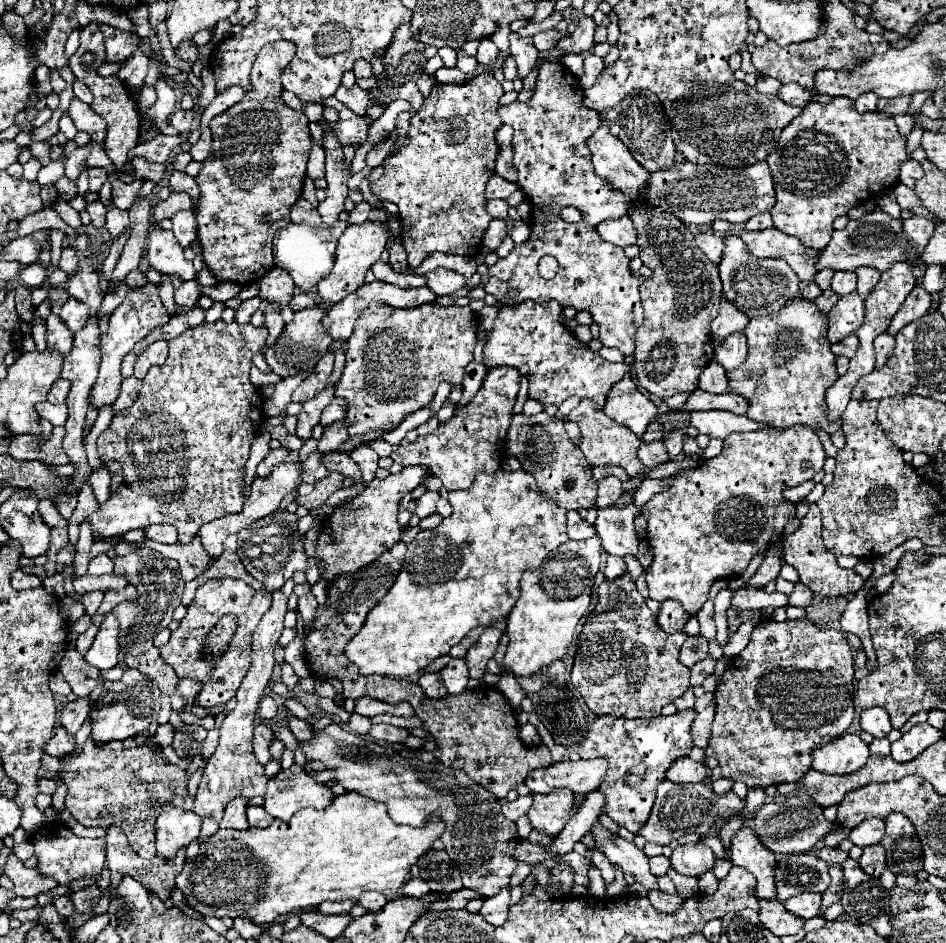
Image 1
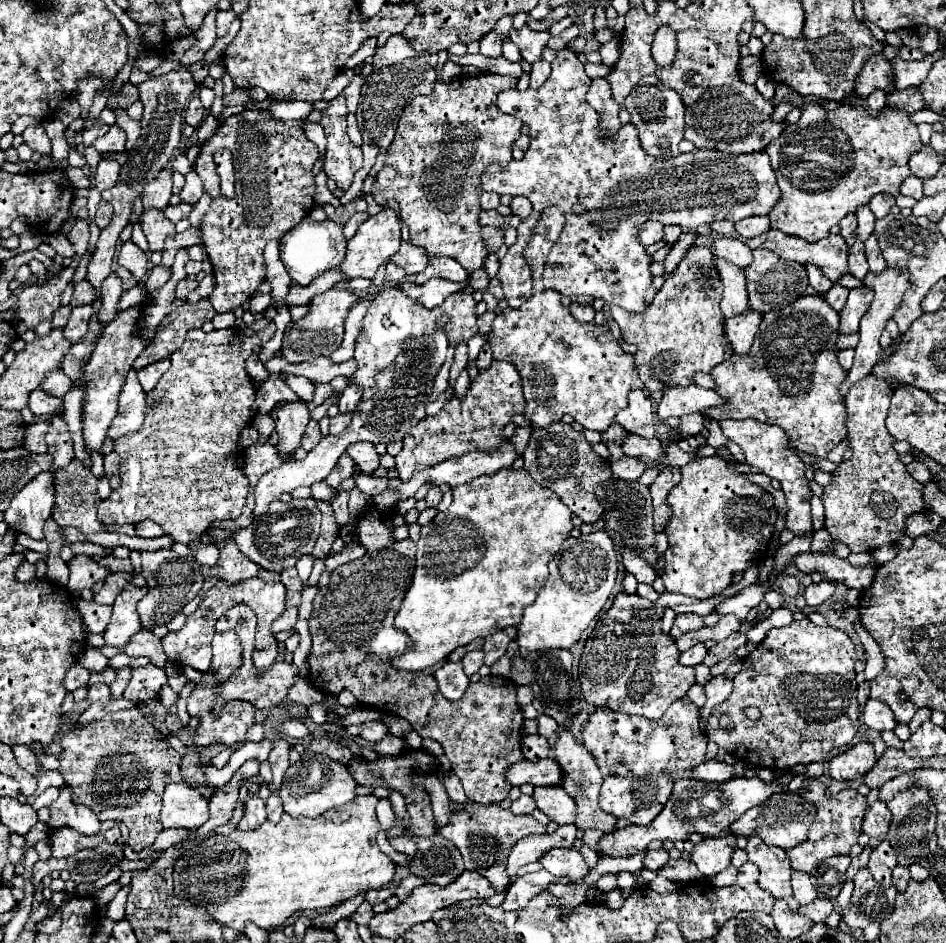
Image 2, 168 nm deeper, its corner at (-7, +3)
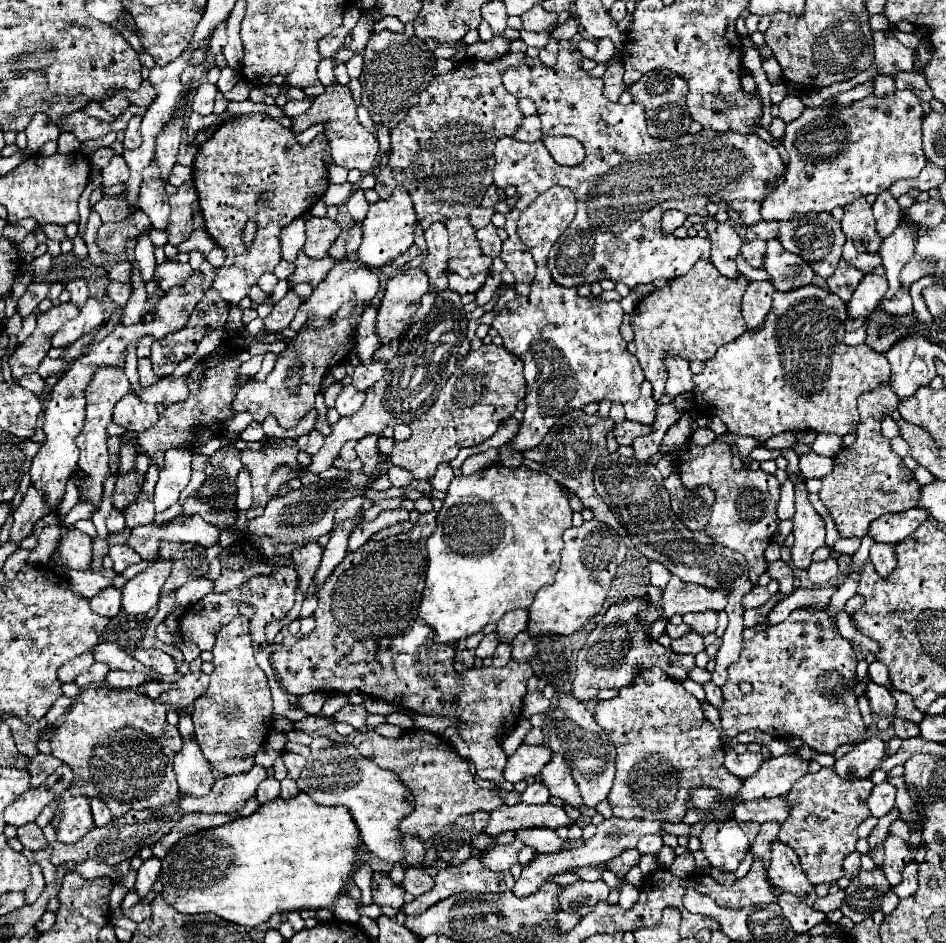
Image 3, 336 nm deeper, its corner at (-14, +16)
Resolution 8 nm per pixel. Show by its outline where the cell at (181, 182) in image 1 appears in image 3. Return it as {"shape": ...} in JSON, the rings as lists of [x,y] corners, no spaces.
{"shape":[[[175,164],[175,168],[171,170],[171,176],[167,178],[167,182],[171,186],[181,186],[183,182],[191,180],[193,178],[193,170],[187,168],[187,166],[181,166],[181,164]]]}

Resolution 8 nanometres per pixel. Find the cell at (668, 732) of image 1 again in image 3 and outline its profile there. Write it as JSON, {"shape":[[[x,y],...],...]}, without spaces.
{"shape":[[[647,668],[633,680],[631,686],[621,688],[613,700],[597,700],[595,720],[609,734],[617,748],[617,774],[607,796],[613,816],[617,818],[645,818],[677,824],[687,814],[691,788],[703,784],[703,788],[719,788],[723,796],[731,796],[739,790],[739,784],[743,784],[743,780],[731,776],[731,772],[723,768],[725,746],[721,742],[719,730],[715,730],[715,726],[703,716],[701,702],[689,694],[681,682],[671,680],[661,668]]]}

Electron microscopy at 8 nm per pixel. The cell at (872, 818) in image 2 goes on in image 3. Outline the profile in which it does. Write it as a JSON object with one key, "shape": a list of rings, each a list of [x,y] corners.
{"shape":[[[887,780],[881,784],[875,784],[867,798],[867,806],[873,816],[877,818],[885,816],[895,806],[895,786],[889,784]]]}

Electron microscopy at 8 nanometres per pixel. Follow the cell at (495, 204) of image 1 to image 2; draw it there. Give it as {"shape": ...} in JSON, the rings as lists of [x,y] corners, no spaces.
{"shape":[[[490,209],[490,211],[480,213],[480,223],[492,225],[492,227],[502,227],[502,225],[506,225],[506,217],[502,213],[498,213],[496,209]]]}

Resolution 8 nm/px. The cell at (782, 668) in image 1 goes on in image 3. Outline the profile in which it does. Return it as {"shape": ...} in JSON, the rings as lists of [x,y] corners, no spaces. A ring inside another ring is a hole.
{"shape":[[[795,610],[785,622],[759,630],[751,642],[743,642],[741,656],[731,664],[729,680],[721,686],[725,704],[719,710],[723,728],[737,728],[741,732],[757,728],[773,738],[791,738],[799,736],[811,750],[819,754],[833,754],[845,742],[861,742],[865,738],[865,724],[857,706],[855,690],[855,650],[853,646],[837,632],[833,620],[827,612],[809,612]],[[749,682],[753,686],[751,694],[741,694],[739,684]]]}

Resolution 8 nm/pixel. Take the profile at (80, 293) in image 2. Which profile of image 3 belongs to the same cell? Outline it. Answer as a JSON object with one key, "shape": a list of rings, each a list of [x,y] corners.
{"shape":[[[109,280],[109,290],[107,290],[107,292],[109,292],[109,298],[111,298],[115,304],[127,306],[133,288],[131,288],[129,282],[127,282],[127,284],[121,284],[121,282],[111,282],[111,280]]]}

